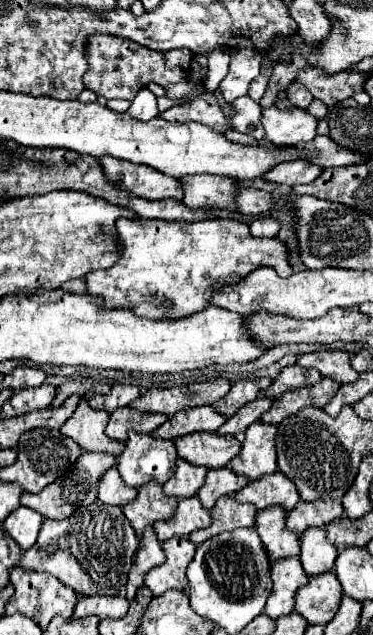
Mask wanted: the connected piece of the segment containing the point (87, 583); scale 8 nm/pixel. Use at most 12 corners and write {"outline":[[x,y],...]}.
{"outline":[[93,501],[45,519],[19,565],[121,595],[139,539]]}

